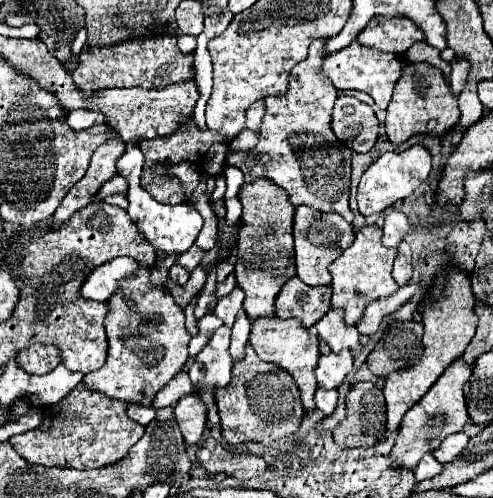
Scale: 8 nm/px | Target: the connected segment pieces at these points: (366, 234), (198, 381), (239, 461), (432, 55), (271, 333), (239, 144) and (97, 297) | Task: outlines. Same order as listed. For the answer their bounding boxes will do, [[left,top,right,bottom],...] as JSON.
[[328,225,398,325],[188,325,232,409],[198,439,266,481],[404,41,450,75],[250,319,320,411],[228,129,258,151],[80,257,140,301]]

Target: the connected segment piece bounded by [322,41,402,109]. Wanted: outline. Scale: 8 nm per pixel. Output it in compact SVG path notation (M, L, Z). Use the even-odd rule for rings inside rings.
M352 41L348 47L346 47L346 57L344 53L338 53L334 57L334 61L338 65L322 65L322 73L334 83L336 89L358 89L358 91L366 91L368 95L372 95L372 99L376 101L376 105L380 109L386 109L390 97L392 97L392 91L394 91L394 83L398 81L400 77L400 71L402 71L402 61L400 57L396 57L394 53L382 53L382 51L376 51L376 49L370 49L370 47L364 47L360 45L358 41Z

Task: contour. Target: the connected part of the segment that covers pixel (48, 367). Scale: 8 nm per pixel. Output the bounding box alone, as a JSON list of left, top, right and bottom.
[16,343,60,375]

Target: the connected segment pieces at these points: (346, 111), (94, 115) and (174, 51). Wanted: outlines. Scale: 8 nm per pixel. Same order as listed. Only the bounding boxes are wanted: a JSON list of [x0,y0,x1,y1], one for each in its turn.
[[332,95,378,153],[66,111,104,131],[72,33,194,93]]

